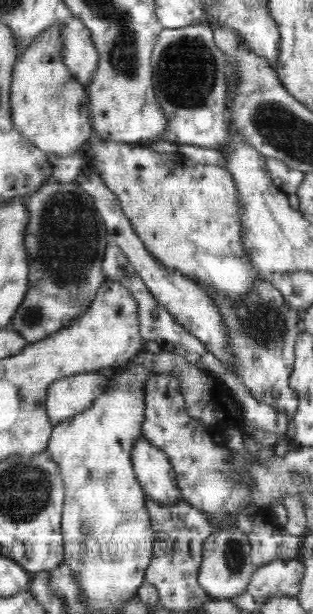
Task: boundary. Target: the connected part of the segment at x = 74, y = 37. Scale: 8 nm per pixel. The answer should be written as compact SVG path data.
M74 18L63 25L60 34L60 41L63 45L61 60L69 69L71 76L86 86L99 62L91 31L85 28L81 19Z

